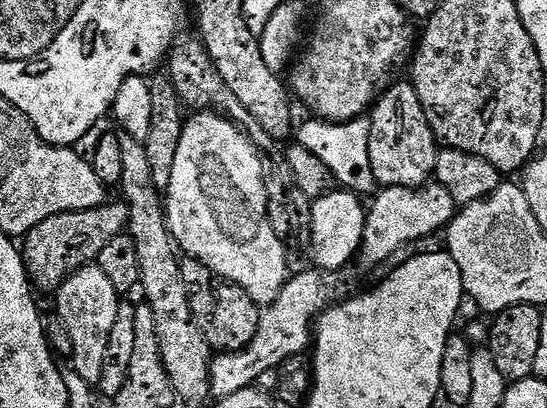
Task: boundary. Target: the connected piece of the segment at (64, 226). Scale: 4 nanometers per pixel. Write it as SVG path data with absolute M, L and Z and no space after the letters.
M105 203L99 209L59 213L50 219L42 219L22 238L22 256L28 269L28 280L37 290L48 295L56 290L83 267L95 262L96 256L110 243L110 239L121 236L128 228L128 206L123 203Z

